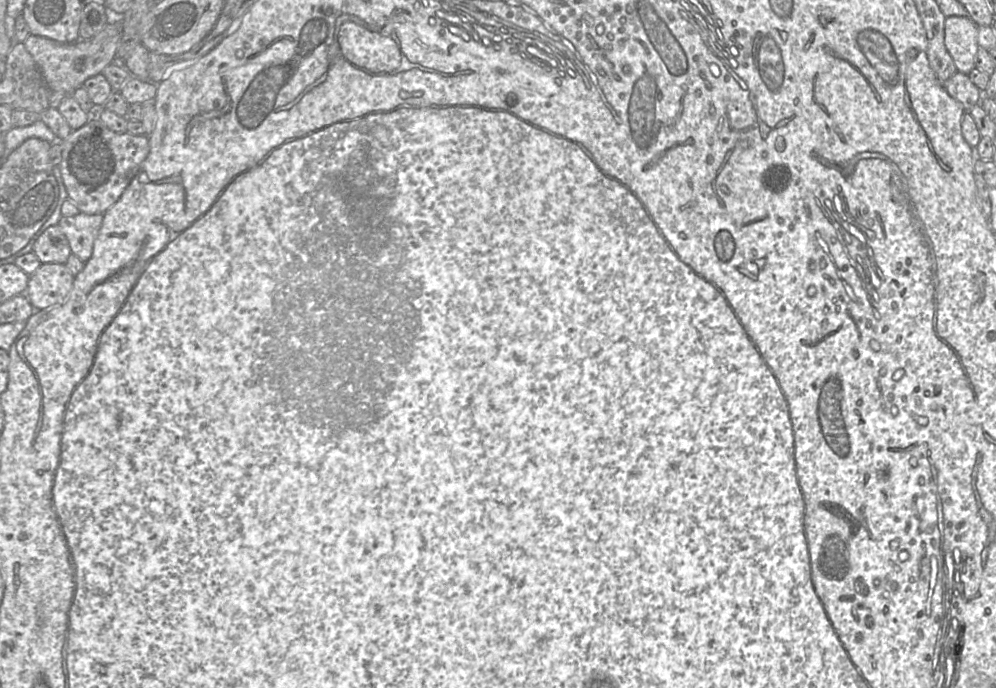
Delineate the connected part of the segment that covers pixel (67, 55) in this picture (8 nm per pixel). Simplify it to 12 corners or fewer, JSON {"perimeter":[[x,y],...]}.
{"perimeter":[[119,36],[23,42],[49,88],[69,94],[115,60]]}

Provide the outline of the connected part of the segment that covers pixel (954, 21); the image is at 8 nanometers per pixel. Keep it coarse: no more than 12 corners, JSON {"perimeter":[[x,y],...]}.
{"perimeter":[[946,19],[945,47],[960,73],[975,69],[979,26]]}

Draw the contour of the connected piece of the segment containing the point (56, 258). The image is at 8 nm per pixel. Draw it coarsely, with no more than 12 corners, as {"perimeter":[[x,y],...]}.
{"perimeter":[[58,224],[37,238],[32,252],[41,263],[65,264],[72,254]]}

